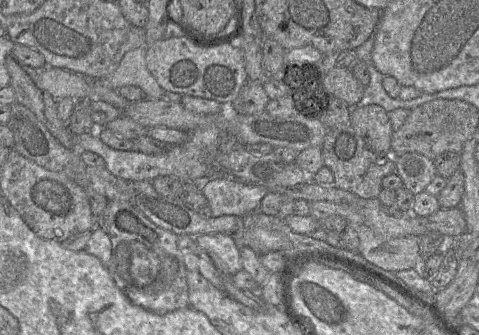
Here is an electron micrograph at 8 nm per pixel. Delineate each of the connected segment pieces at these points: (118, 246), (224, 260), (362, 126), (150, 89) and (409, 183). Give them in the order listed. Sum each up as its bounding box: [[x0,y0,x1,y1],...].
[[96,201,190,315],[195,233,243,275],[350,104,393,153],[95,47,167,99],[394,153,437,195]]

